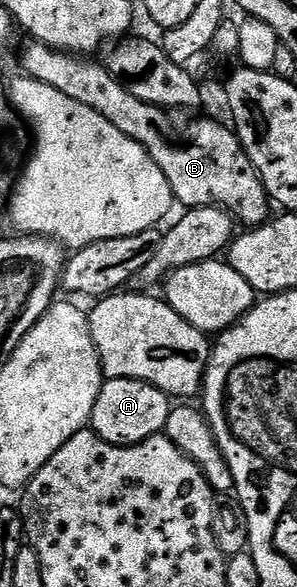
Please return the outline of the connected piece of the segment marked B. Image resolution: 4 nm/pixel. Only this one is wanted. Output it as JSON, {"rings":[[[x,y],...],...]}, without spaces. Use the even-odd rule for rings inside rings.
{"rings":[[[31,41],[29,45],[22,50],[22,66],[26,69],[23,70],[25,77],[35,78],[38,82],[48,84],[52,88],[64,92],[64,96],[72,96],[72,100],[100,112],[100,116],[104,116],[104,120],[108,120],[108,124],[112,124],[120,132],[124,132],[124,136],[136,140],[136,144],[143,146],[148,152],[148,156],[152,156],[152,160],[156,160],[156,168],[160,168],[160,172],[164,172],[177,201],[184,203],[189,208],[221,206],[222,209],[229,210],[241,225],[243,222],[242,226],[246,228],[258,227],[271,217],[270,196],[267,194],[252,160],[248,160],[248,152],[244,152],[237,134],[229,125],[221,126],[220,123],[213,122],[210,118],[202,118],[194,126],[194,142],[177,142],[174,139],[174,126],[170,123],[171,115],[161,106],[153,106],[144,100],[136,100],[136,96],[132,96],[132,92],[125,90],[110,75],[109,70],[101,61],[90,62],[94,60],[86,56],[71,56],[63,51],[54,50],[43,42]]]}

